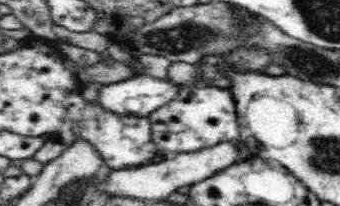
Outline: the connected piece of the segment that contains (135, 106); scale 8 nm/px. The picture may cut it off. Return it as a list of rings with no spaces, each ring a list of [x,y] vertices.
[[[137,74],[133,78],[103,85],[98,103],[115,114],[148,117],[167,102],[174,101],[179,85],[166,80]]]

